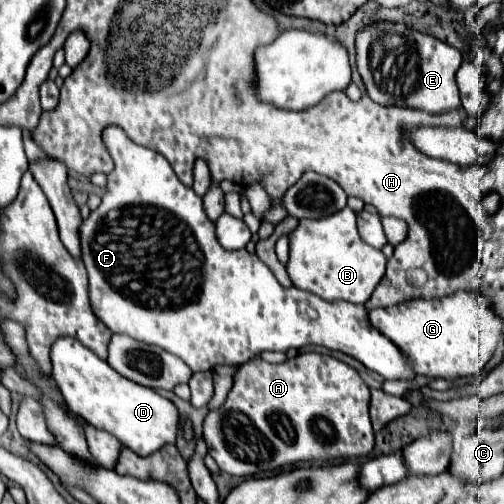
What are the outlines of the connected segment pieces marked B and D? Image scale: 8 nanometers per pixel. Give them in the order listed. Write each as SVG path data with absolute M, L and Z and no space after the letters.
M344 207L342 211L338 211L336 215L328 215L324 219L302 219L296 227L294 233L290 233L290 261L286 265L288 275L292 279L292 283L298 289L310 291L326 301L350 301L356 305L364 305L374 287L380 283L380 279L384 277L386 271L386 259L382 255L382 251L366 245L356 229L356 213L350 207Z
M56 339L50 349L50 361L52 377L58 383L68 409L86 419L90 425L112 433L122 445L136 451L138 455L152 455L162 445L176 441L180 429L178 409L154 389L142 387L116 373L78 339Z

